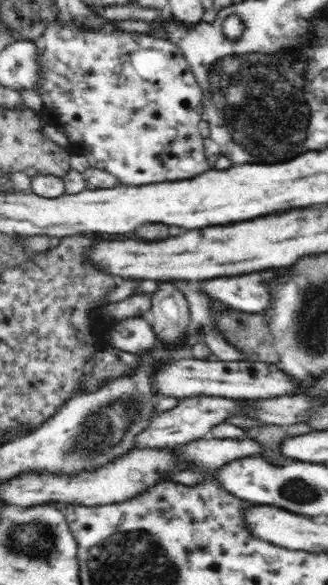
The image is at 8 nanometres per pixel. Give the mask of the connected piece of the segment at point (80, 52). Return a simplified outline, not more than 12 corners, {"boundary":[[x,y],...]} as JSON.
{"boundary":[[56,17],[43,117],[124,186],[207,166],[167,38]]}

